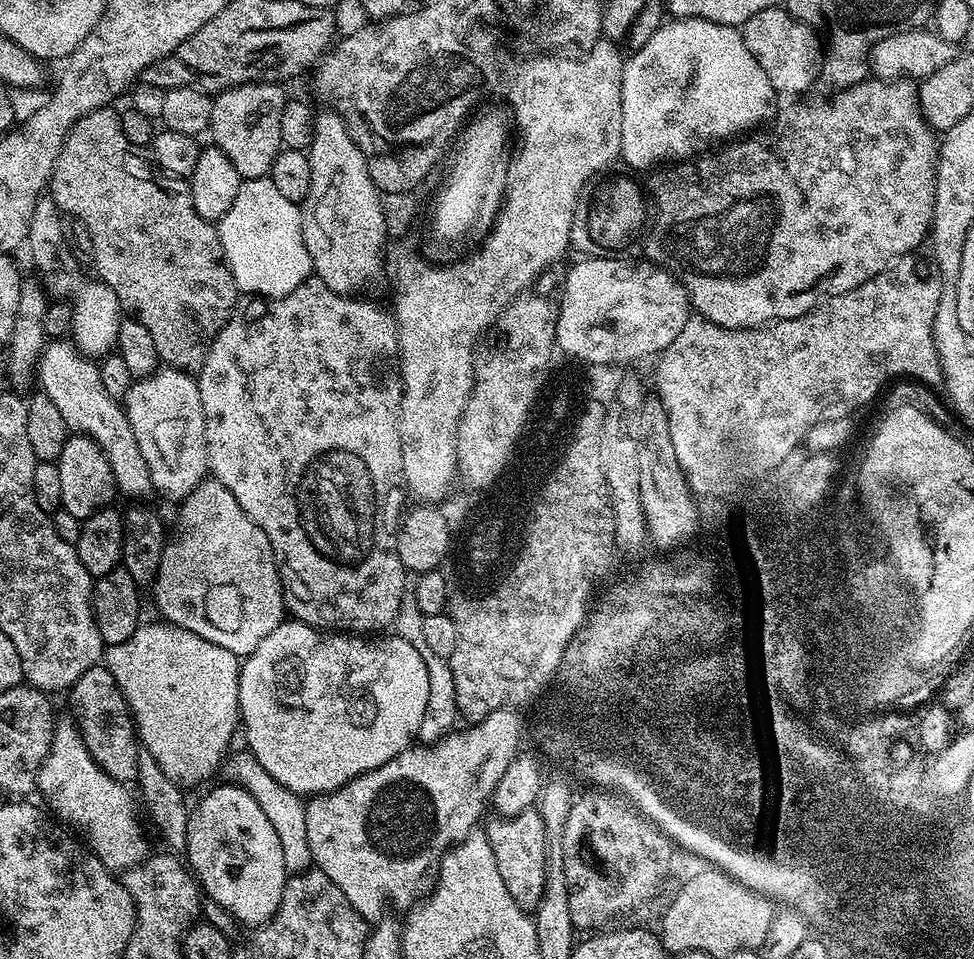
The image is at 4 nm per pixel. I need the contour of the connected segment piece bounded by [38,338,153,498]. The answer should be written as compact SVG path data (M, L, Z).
M56 338L45 343L38 361L39 387L58 406L62 418L68 423L73 433L88 436L106 454L110 462L110 470L114 470L114 482L121 493L128 498L144 498L147 492L153 491L150 478L150 466L146 466L146 458L142 458L142 450L138 450L138 438L134 438L134 430L128 421L128 413L124 411L121 401L111 396L102 386L99 367L88 356L80 351L68 338Z

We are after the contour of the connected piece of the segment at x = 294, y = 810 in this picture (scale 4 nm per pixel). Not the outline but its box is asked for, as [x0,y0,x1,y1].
[231,750,312,874]

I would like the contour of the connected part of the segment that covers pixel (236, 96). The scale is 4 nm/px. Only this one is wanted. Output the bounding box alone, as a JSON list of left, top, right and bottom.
[209,81,286,179]

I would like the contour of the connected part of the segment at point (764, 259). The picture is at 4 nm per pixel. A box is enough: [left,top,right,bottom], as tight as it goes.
[650,78,938,328]

